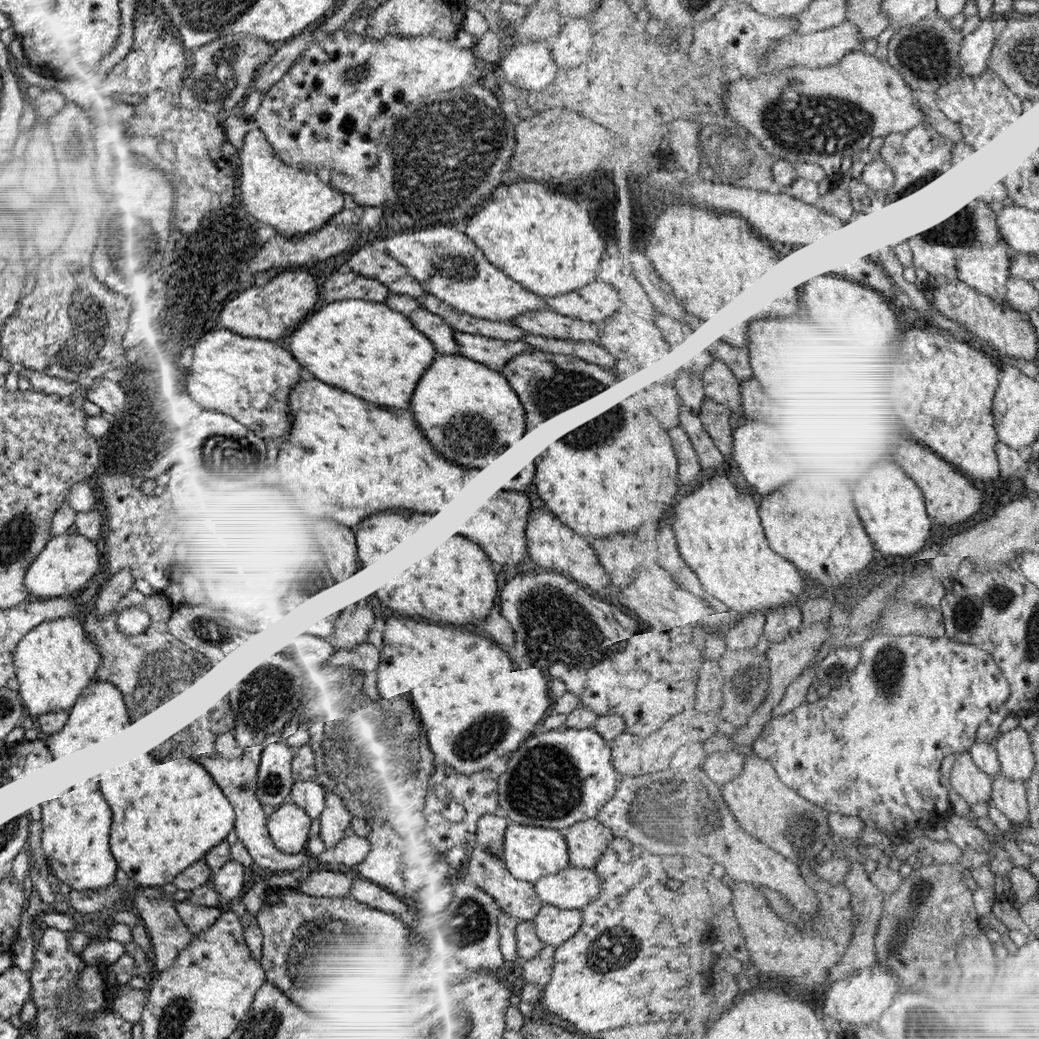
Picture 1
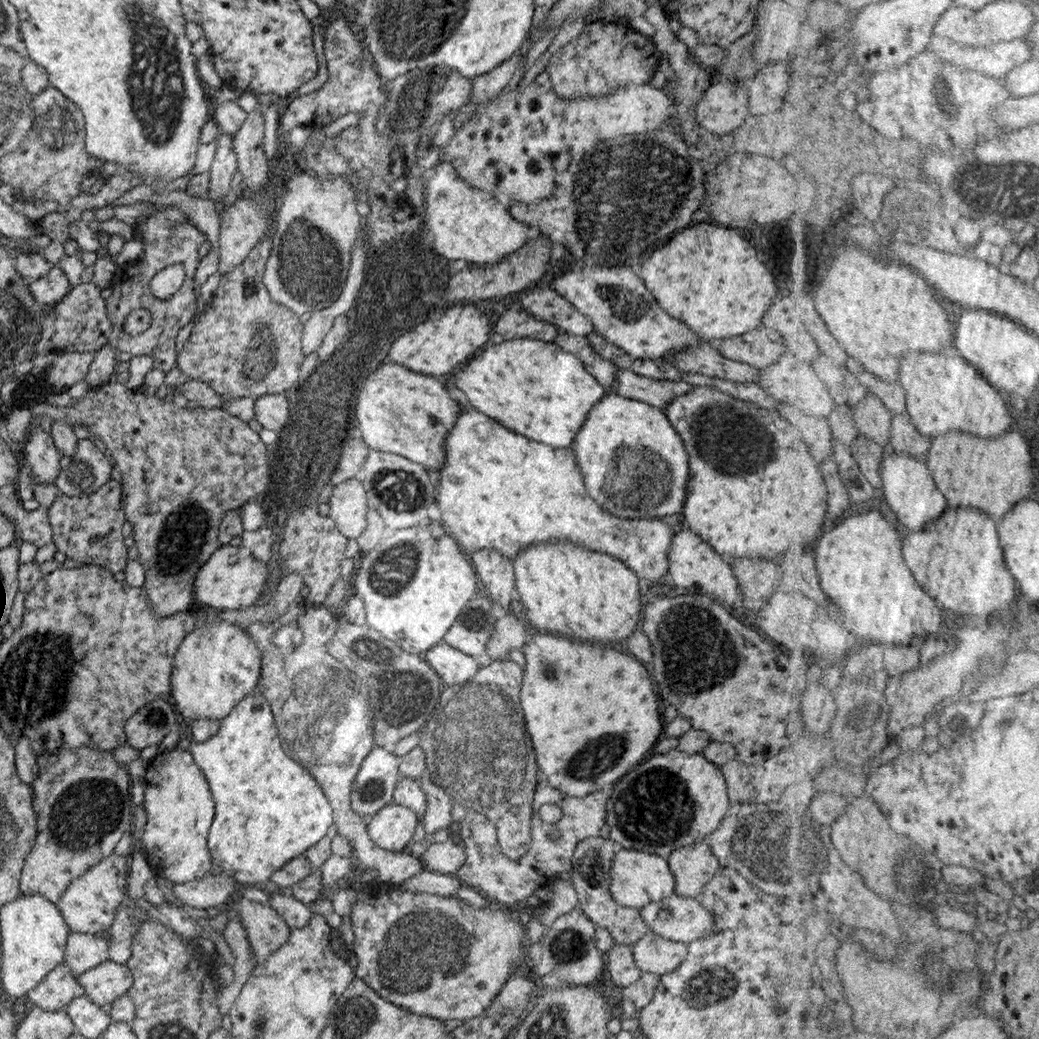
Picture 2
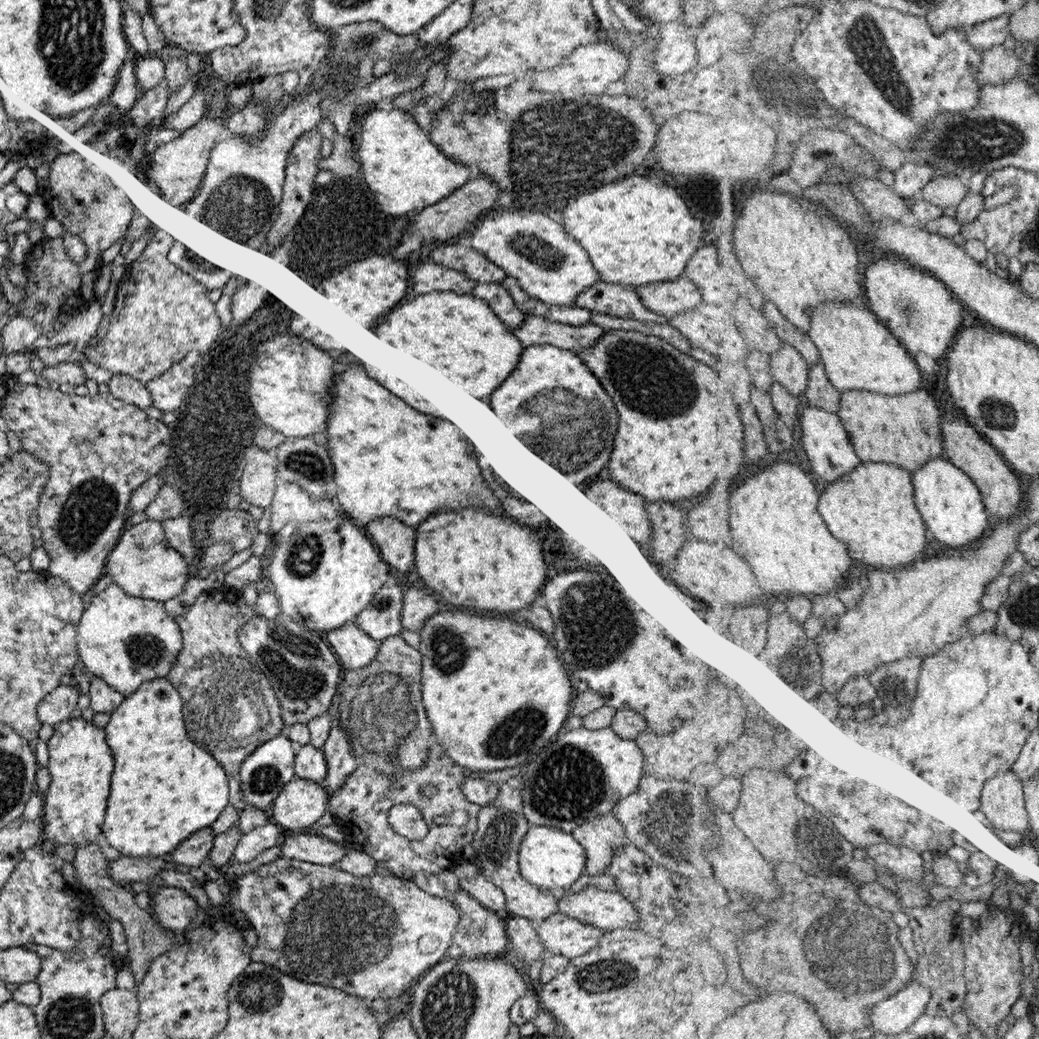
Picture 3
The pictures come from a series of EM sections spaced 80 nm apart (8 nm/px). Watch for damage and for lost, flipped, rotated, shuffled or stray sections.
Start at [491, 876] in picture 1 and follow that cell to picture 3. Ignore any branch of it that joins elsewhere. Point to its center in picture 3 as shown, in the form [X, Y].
[495, 845]

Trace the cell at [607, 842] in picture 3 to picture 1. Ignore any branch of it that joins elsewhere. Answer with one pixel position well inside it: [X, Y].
[585, 842]

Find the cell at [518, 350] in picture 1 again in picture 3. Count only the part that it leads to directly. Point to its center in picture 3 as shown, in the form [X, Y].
[535, 332]

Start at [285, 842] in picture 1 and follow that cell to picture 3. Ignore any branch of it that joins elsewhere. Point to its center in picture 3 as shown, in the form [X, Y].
[301, 802]

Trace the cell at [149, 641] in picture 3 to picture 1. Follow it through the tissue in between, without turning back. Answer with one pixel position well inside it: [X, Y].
[54, 662]

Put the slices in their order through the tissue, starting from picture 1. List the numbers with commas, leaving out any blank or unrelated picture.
1, 2, 3

